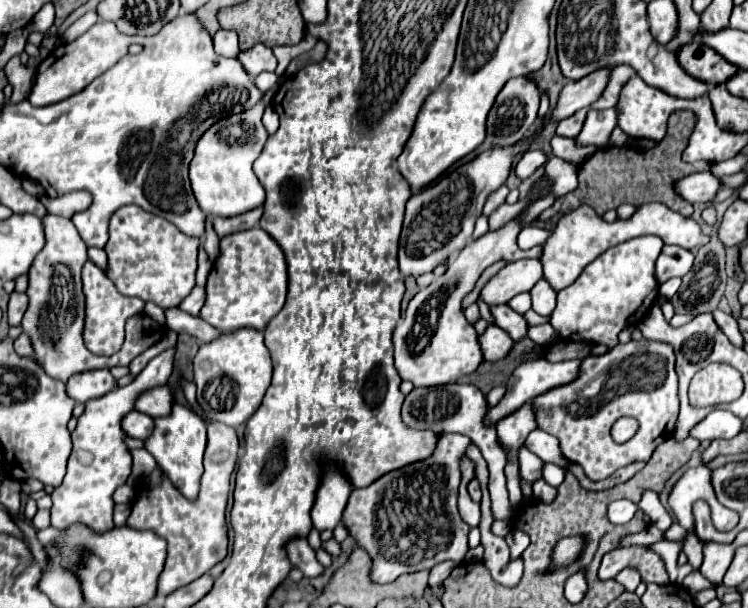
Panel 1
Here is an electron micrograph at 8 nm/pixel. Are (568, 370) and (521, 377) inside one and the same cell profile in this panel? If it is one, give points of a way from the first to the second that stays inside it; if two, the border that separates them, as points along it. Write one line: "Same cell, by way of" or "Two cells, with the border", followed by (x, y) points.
Same cell, by way of (544, 373)

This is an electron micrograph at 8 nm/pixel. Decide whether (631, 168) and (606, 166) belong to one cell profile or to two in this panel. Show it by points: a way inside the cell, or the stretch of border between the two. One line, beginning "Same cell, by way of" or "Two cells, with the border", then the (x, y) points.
Same cell, by way of (619, 167)

